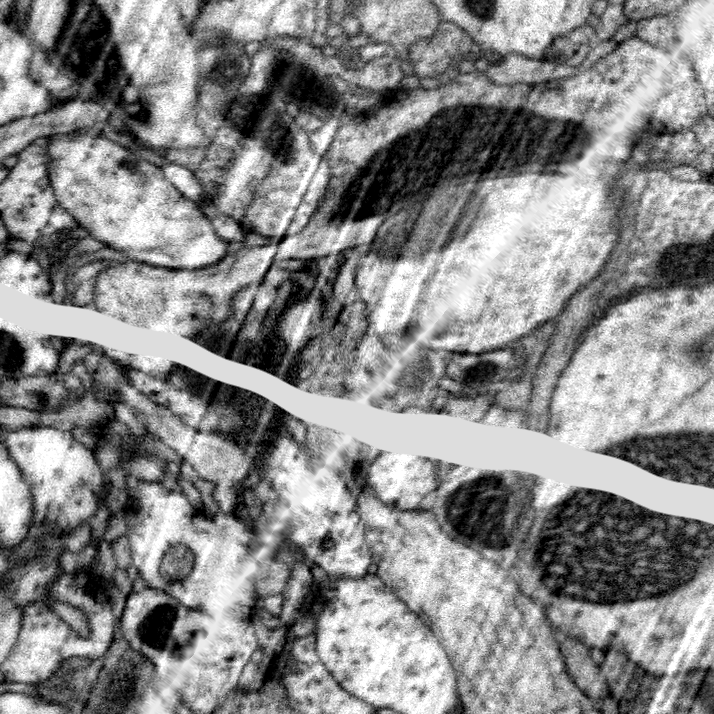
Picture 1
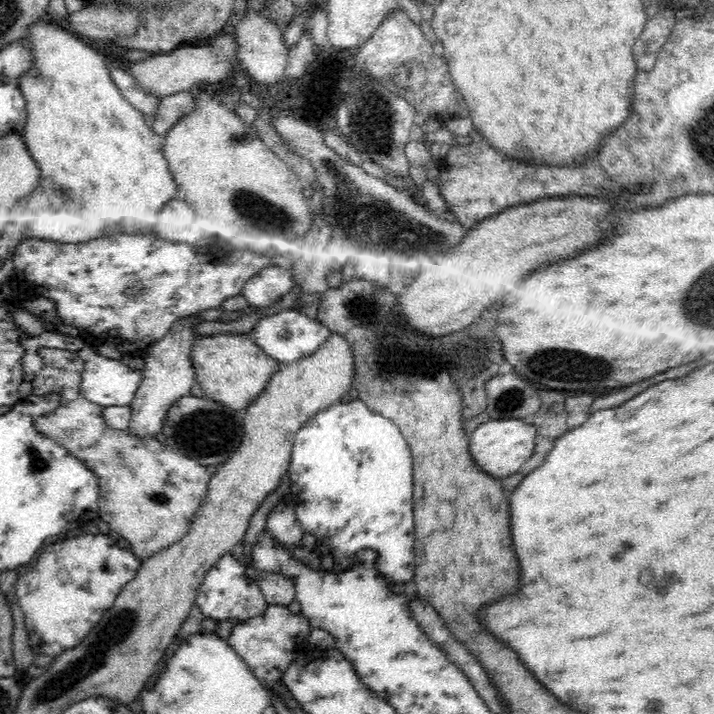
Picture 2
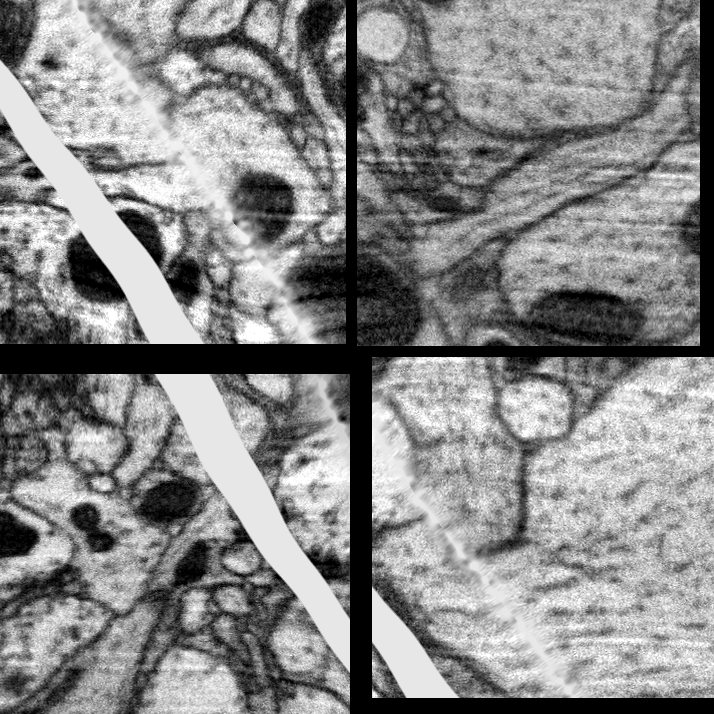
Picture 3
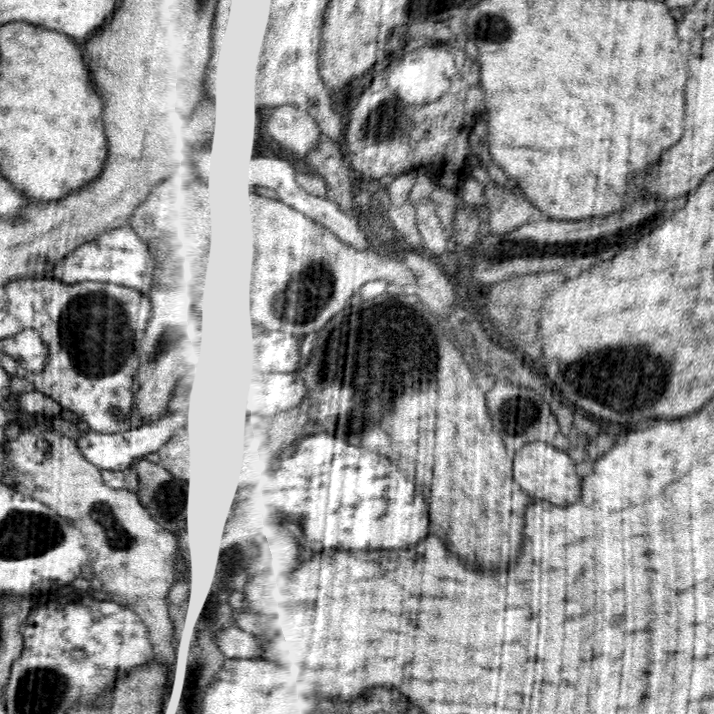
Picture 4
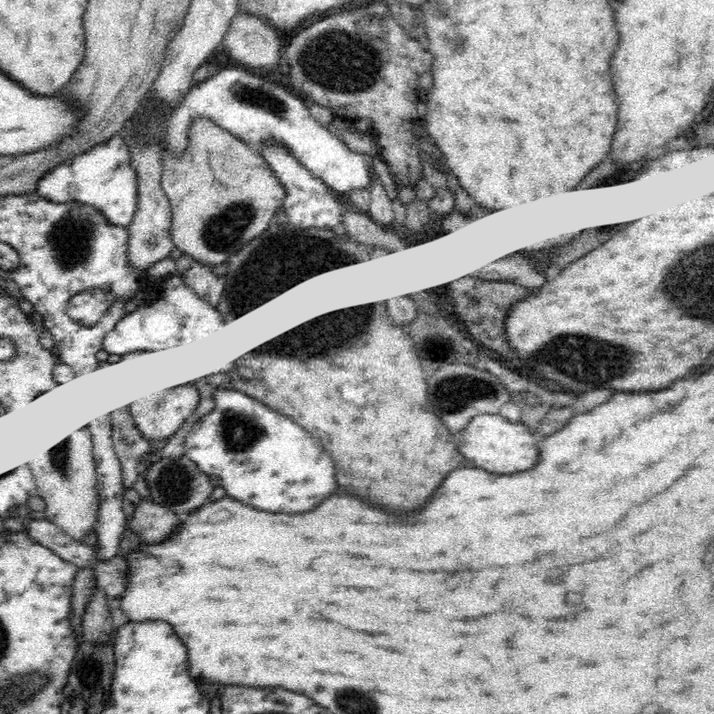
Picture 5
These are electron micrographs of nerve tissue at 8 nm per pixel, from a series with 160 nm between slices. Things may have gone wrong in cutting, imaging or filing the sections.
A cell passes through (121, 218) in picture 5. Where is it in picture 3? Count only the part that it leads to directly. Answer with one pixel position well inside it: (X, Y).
(172, 186)

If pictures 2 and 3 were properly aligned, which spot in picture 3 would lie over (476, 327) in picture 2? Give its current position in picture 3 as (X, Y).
(455, 281)

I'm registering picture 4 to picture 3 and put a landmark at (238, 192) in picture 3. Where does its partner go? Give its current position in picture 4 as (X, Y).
(282, 269)

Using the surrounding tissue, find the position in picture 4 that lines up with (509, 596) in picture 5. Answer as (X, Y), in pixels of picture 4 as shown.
(598, 616)

